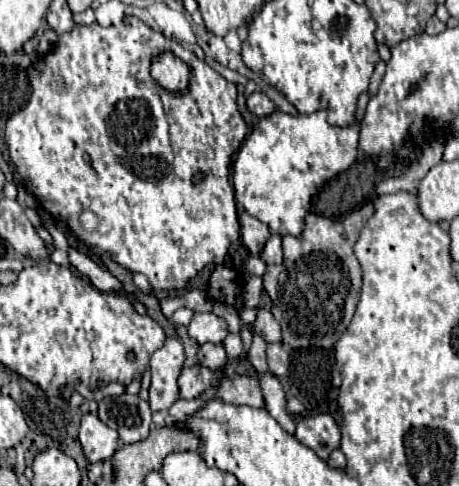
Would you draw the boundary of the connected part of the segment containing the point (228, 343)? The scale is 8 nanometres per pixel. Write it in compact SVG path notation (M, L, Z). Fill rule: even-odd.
M230 333L224 341L224 349L228 353L228 359L234 359L238 355L242 355L242 349L244 349L244 343L240 339L240 333Z

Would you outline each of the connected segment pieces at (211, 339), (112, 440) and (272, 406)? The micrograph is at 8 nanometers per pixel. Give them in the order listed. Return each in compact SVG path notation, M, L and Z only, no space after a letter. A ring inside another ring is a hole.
M196 313L188 325L188 335L202 343L222 343L228 335L228 325L214 313Z
M84 415L80 429L78 429L78 439L82 443L82 453L88 459L88 463L98 463L98 461L108 461L120 441L118 433L104 423L96 415Z
M264 371L260 375L260 387L262 387L262 395L264 395L264 401L266 401L266 409L268 413L280 423L280 427L288 433L294 433L294 423L286 411L286 395L284 395L284 389L278 381L276 375L272 375L272 371Z

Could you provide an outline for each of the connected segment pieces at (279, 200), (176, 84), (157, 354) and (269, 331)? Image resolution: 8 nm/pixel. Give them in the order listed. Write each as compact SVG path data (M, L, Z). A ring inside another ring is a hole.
M364 91L358 99L356 125L344 129L330 127L326 111L296 117L274 111L260 119L250 137L242 143L232 165L236 201L274 233L298 237L304 227L304 215L320 185L354 163L358 153L358 121L364 115L368 99L368 93Z
M164 51L164 55L156 55L156 59L152 59L150 75L160 83L160 87L172 91L172 95L176 95L176 91L184 91L190 79L188 65L180 57L172 55L172 51Z
M166 337L164 345L152 353L150 357L152 385L148 403L154 413L170 409L172 403L178 399L176 379L180 377L182 363L184 363L184 347L174 337Z
M258 307L256 313L256 321L254 321L254 333L260 335L266 343L280 343L282 335L280 335L280 325L274 321L272 313Z

